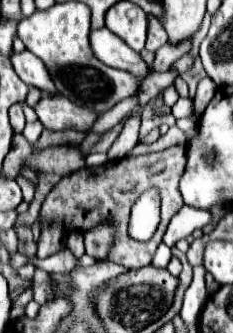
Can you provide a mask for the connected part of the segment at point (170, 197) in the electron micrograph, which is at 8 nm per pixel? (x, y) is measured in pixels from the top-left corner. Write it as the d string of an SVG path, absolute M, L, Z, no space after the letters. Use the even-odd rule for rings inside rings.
M175 145L159 153L123 157L119 161L111 161L101 167L85 167L81 171L75 171L63 177L43 201L43 207L39 213L41 225L59 223L63 225L63 229L71 227L83 233L83 231L89 231L91 227L103 225L103 213L113 213L111 225L115 227L115 243L109 251L109 261L125 265L127 269L145 267L151 263L151 257L157 245L161 243L171 217L183 207L183 199L179 195L179 179L185 171L185 163L187 163L187 147ZM149 187L159 187L161 191L161 225L159 225L159 231L155 231L155 235L147 243L139 243L127 235L129 211L135 199Z

